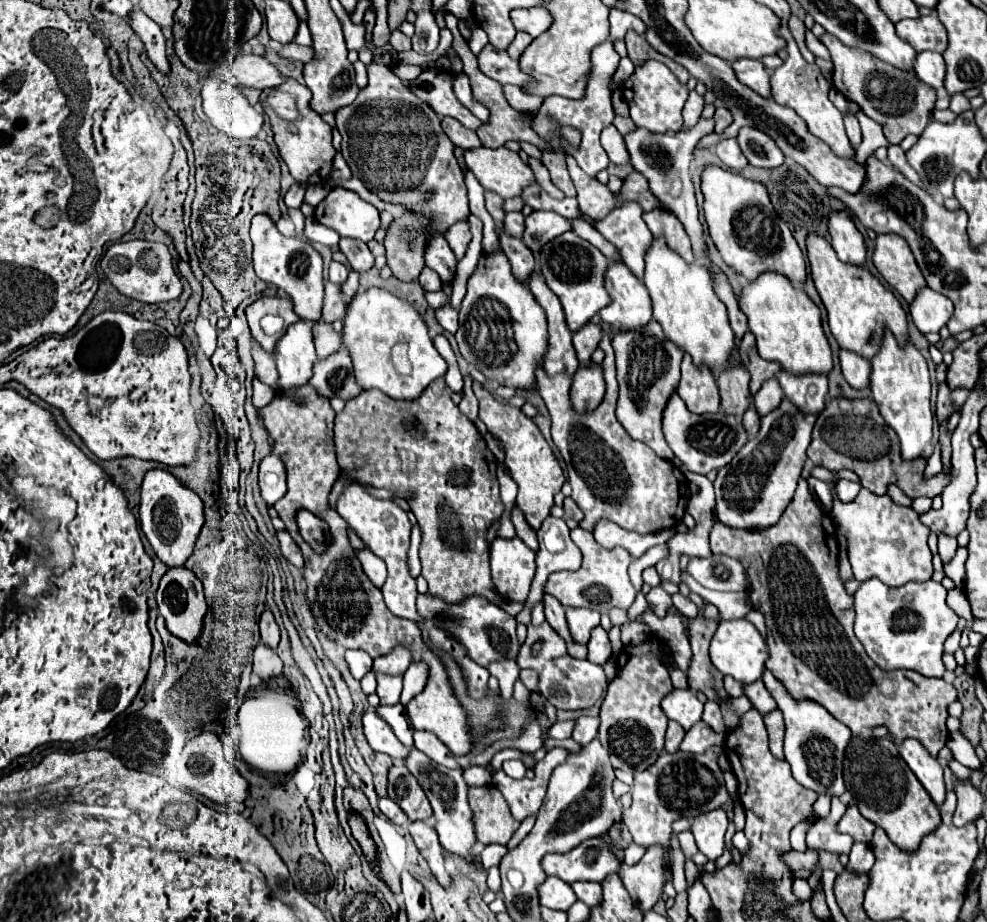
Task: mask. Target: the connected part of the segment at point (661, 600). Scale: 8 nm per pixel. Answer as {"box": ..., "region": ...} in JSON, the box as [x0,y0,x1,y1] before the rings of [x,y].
{"box":[646,586,672,617],"region":[[[660,586],[652,588],[646,595],[647,602],[652,606],[653,612],[658,617],[667,614],[668,607],[672,606],[672,598]]]}

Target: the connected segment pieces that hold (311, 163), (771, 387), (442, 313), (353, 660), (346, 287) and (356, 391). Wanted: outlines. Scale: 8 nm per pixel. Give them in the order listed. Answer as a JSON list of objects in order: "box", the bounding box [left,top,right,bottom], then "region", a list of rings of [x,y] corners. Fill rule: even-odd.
[{"box":[260,79,334,185],"region":[[[286,79],[284,85],[274,87],[274,89],[264,89],[260,95],[260,103],[270,119],[270,127],[274,133],[274,141],[278,145],[280,157],[286,161],[290,175],[302,183],[302,185],[320,185],[320,183],[328,183],[330,181],[330,173],[332,173],[332,161],[334,161],[334,147],[332,147],[332,129],[322,121],[322,117],[318,113],[314,113],[310,109],[310,93],[308,87],[300,85],[294,79]],[[272,93],[284,93],[284,97],[276,101],[274,97],[274,105],[272,105]]]},{"box":[754,377,784,415],"region":[[[776,377],[764,381],[762,389],[754,395],[754,403],[756,403],[758,413],[760,413],[760,415],[766,415],[766,413],[774,411],[774,409],[780,405],[782,397],[784,397],[784,393],[782,393],[780,383],[778,383]]]},{"box":[436,303,458,335],"region":[[[450,303],[444,305],[442,309],[436,309],[436,319],[448,333],[452,333],[452,335],[456,333],[456,329],[458,329],[458,311]]]},{"box":[346,649,374,679],"region":[[[360,649],[346,651],[346,661],[348,661],[348,667],[350,667],[350,671],[356,679],[362,679],[366,673],[370,673],[372,663],[374,663],[372,657],[366,651],[360,651]]]},{"box":[342,271,358,301],"region":[[[350,271],[346,283],[342,285],[342,295],[344,295],[344,301],[352,301],[352,297],[358,293],[358,273],[356,271]]]},{"box":[310,347,362,401],"region":[[[344,347],[314,365],[310,385],[314,385],[324,397],[332,397],[336,393],[344,401],[360,395],[362,391],[354,379],[352,357]]]}]

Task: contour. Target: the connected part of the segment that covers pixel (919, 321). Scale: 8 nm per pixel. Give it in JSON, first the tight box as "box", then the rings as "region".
{"box":[910,287,954,333],"region":[[[930,287],[918,289],[914,301],[910,303],[912,321],[922,333],[940,331],[948,323],[952,311],[954,311],[952,301],[936,291],[932,291]]]}

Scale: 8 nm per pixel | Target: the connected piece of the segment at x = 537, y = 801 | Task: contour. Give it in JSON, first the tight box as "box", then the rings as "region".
{"box":[492,747,569,821],"region":[[[559,747],[550,750],[548,754],[539,761],[539,764],[537,764],[536,779],[516,781],[516,779],[508,777],[504,771],[494,773],[492,783],[494,783],[496,789],[500,789],[500,793],[504,795],[504,799],[506,799],[508,805],[510,805],[512,815],[514,815],[518,821],[524,821],[526,817],[538,813],[538,809],[540,809],[542,801],[544,801],[546,787],[548,787],[548,781],[550,781],[554,767],[563,763],[568,753],[569,751]]]}

